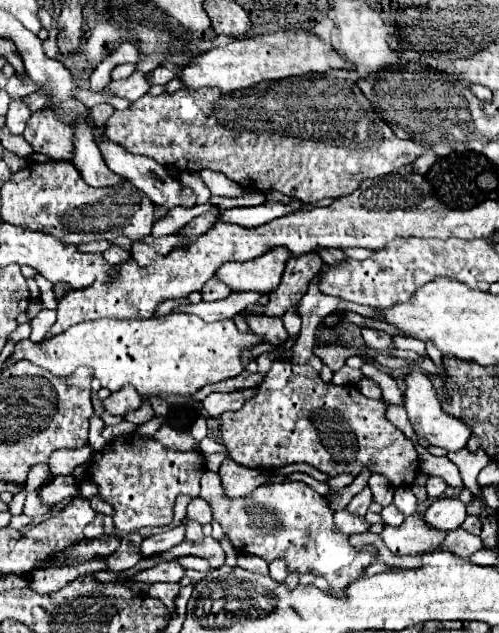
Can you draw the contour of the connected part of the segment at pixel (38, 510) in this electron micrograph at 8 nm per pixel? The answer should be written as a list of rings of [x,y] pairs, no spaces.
[[[37,491],[30,492],[26,496],[23,513],[30,517],[44,515],[50,512],[51,507],[43,504],[37,494]]]

